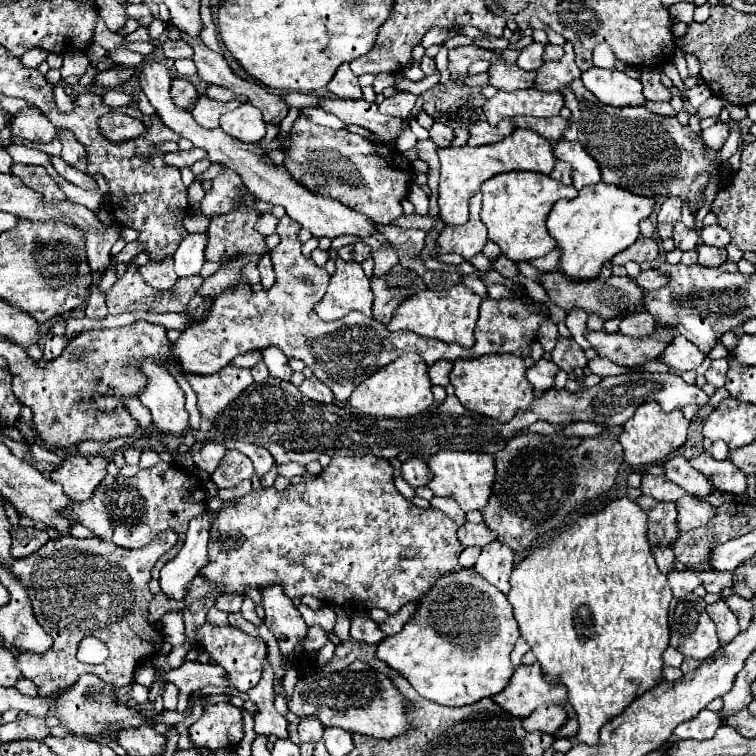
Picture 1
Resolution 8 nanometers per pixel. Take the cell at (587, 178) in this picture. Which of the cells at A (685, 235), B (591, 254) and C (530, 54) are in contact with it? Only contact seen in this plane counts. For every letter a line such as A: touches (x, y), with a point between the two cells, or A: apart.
A: apart
B: touches (589, 185)
C: apart

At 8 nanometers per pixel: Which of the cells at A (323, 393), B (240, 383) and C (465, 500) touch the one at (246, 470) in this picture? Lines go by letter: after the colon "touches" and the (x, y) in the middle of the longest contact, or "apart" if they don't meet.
A: apart
B: apart
C: apart

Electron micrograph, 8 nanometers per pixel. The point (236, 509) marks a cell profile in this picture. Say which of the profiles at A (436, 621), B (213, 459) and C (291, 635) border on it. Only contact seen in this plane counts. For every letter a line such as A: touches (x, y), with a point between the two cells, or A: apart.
A: touches (436, 580)
B: apart
C: touches (282, 587)

